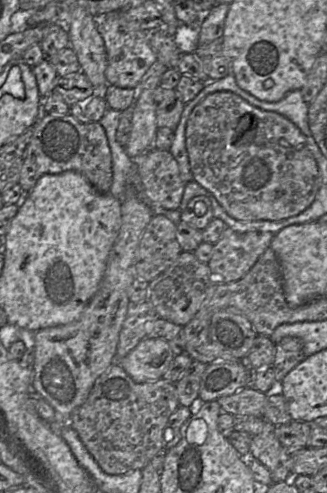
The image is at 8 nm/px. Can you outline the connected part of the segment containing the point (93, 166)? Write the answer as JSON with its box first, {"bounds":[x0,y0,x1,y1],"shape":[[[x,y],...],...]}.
{"bounds":[18,114,112,195],"shape":[[[71,114],[46,115],[32,126],[33,134],[24,151],[18,184],[26,195],[44,174],[59,174],[68,170],[81,173],[101,193],[109,193],[112,185],[112,155],[104,128],[99,122],[82,123]]]}

